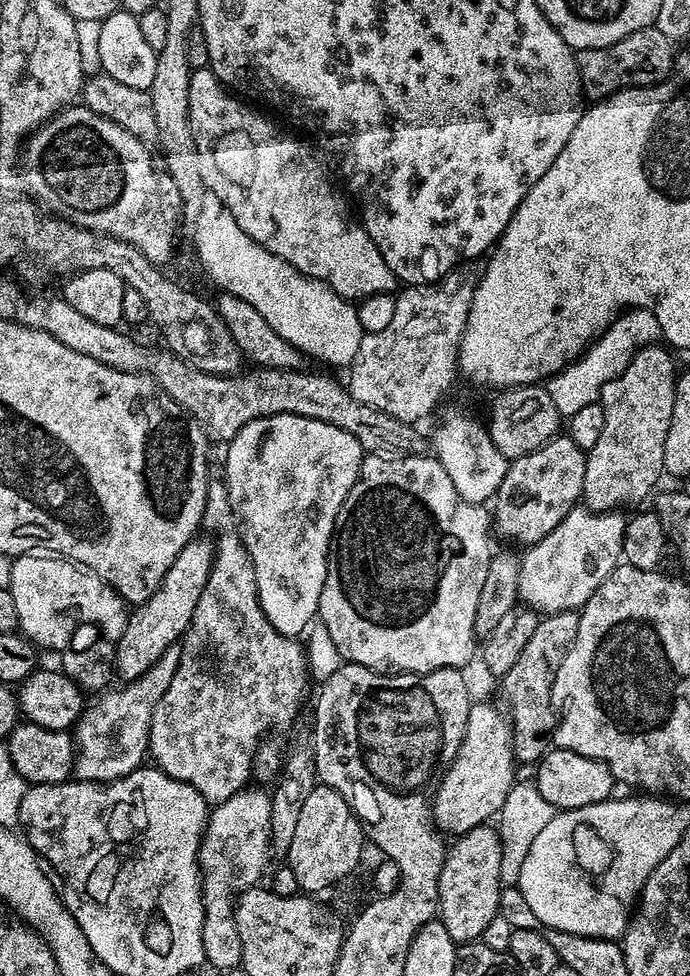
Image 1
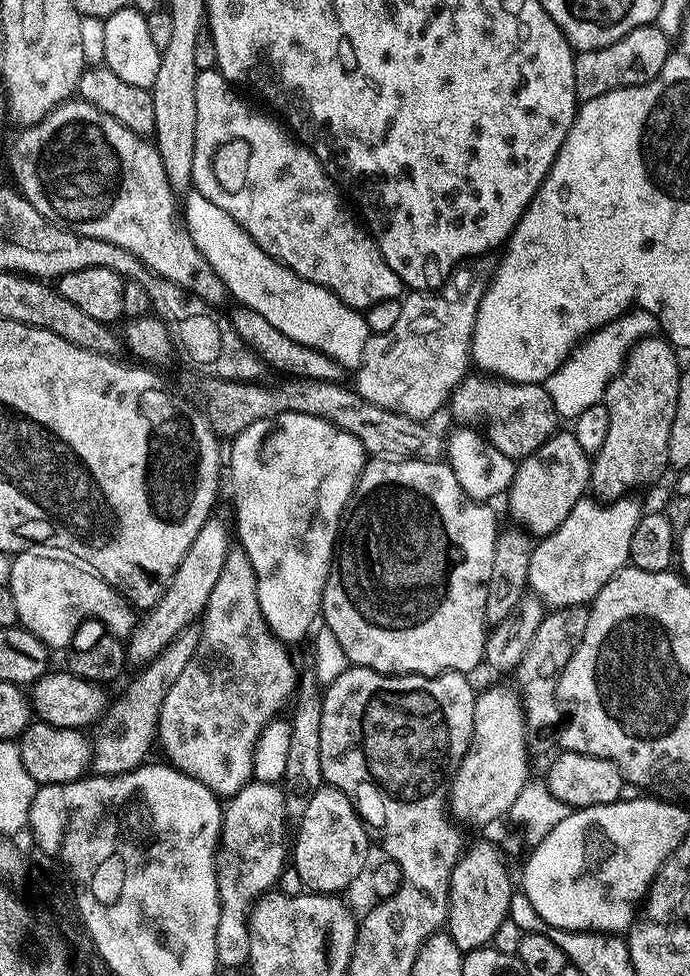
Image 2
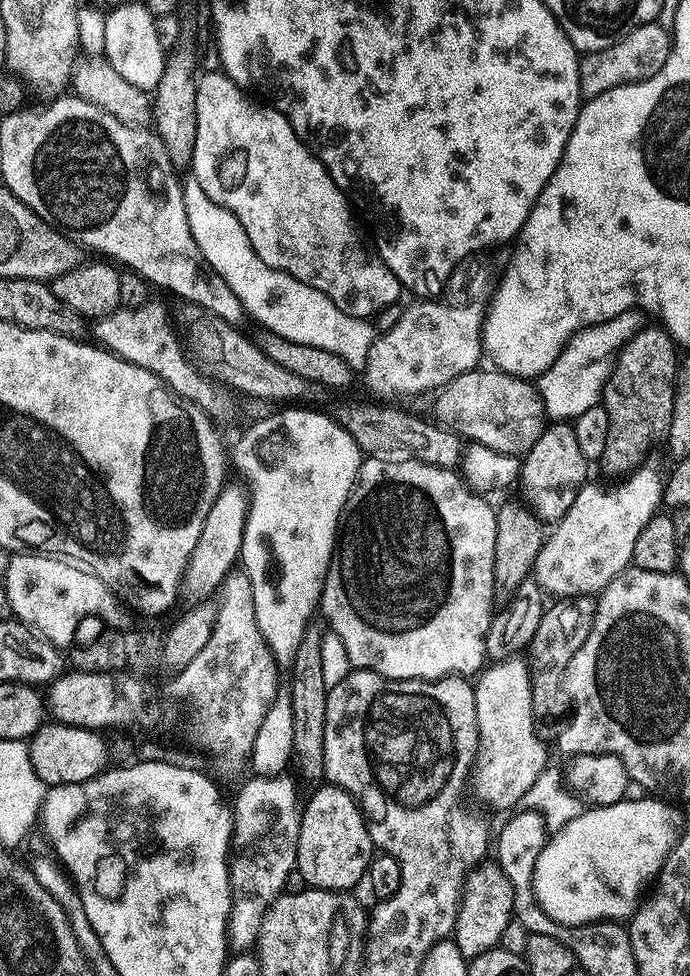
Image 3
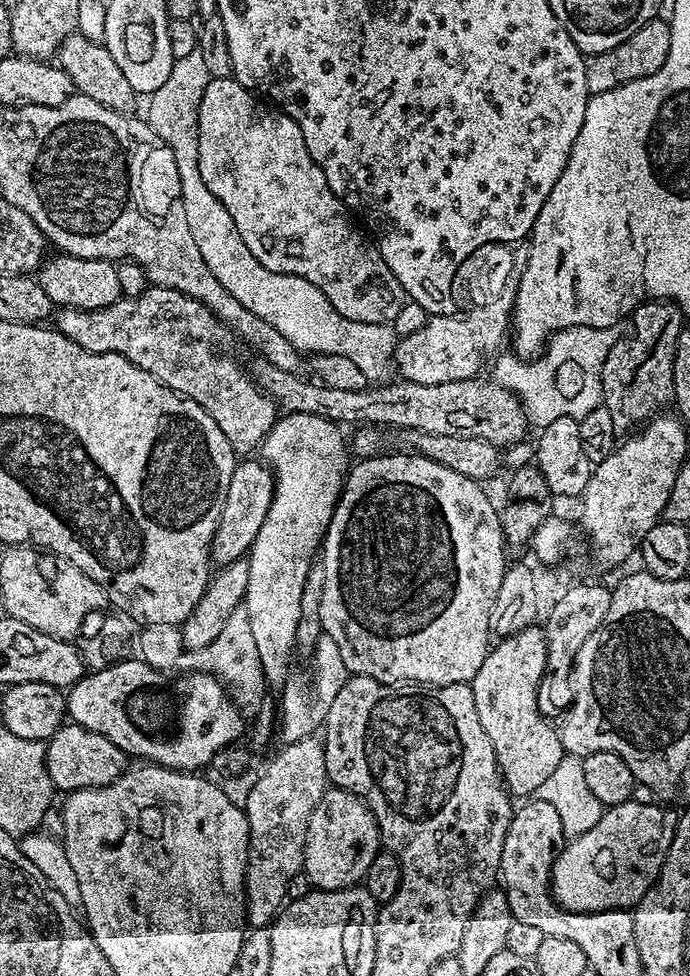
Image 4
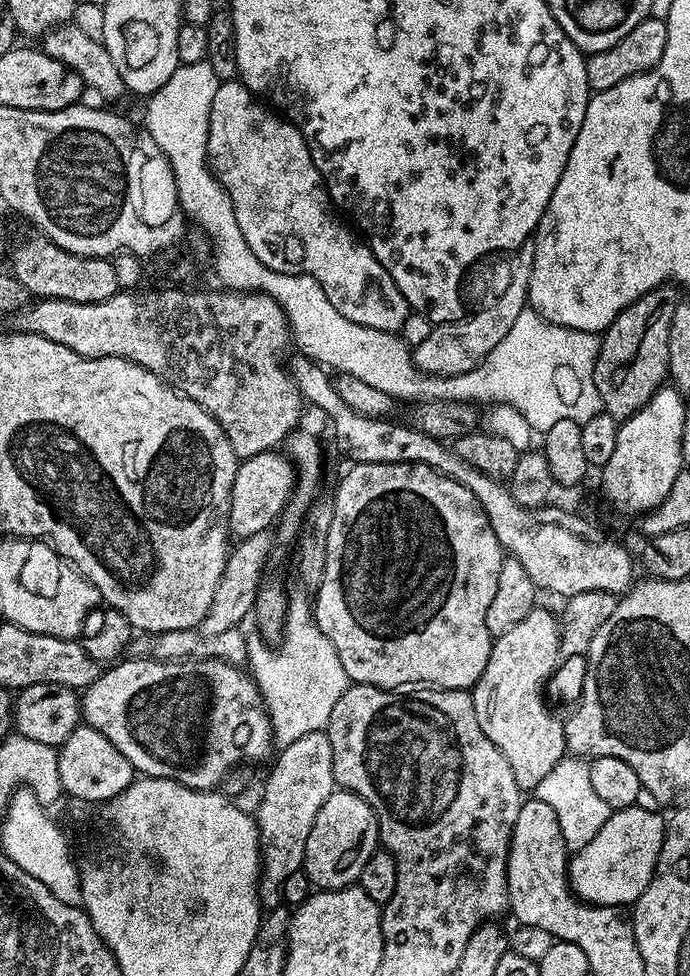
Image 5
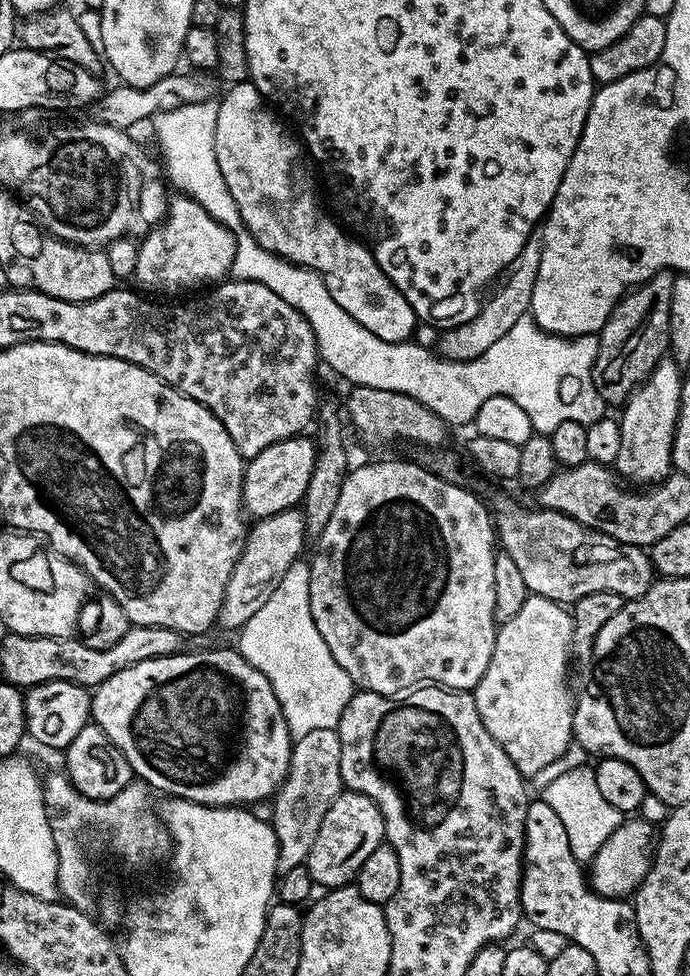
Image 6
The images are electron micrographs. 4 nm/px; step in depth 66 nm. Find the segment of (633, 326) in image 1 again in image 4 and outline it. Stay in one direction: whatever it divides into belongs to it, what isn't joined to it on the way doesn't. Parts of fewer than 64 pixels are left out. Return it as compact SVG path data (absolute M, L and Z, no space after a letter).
M570 326L561 332L553 332L543 353L535 358L521 358L515 354L500 356L496 360L496 375L494 380L506 390L516 393L524 405L524 412L533 425L543 426L554 422L554 418L577 418L590 414L590 410L601 407L600 375L606 362L606 354L610 354L622 332L619 327L595 328L594 326Z

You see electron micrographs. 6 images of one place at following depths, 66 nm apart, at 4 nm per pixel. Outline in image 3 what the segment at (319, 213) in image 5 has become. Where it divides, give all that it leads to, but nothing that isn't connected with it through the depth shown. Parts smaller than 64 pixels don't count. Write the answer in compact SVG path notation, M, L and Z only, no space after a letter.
M223 71L204 72L197 79L196 133L194 134L193 156L190 165L191 175L198 182L198 186L202 186L202 190L206 190L209 198L218 202L218 206L230 210L230 214L234 214L234 218L238 218L238 222L242 222L242 230L246 230L246 238L250 238L250 246L254 246L254 254L258 254L258 258L262 258L262 262L266 262L266 266L282 270L286 274L298 278L298 282L306 282L306 286L326 294L326 298L330 298L330 302L334 302L334 306L338 306L338 310L342 310L346 314L361 318L373 318L372 316L378 315L383 308L390 307L399 298L400 292L402 293L400 280L390 270L390 266L386 266L386 262L381 258L379 252L373 250L369 245L368 249L360 241L360 236L356 233L355 218L357 219L357 217L354 215L354 209L348 197L336 185L334 178L330 178L326 166L322 166L320 159L300 141L294 126L290 126L287 118L276 108L259 99L256 101L251 98L256 99L249 95L245 89L239 88L229 76L224 75Z

